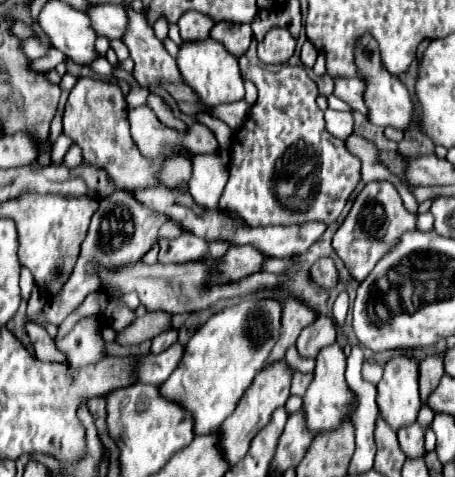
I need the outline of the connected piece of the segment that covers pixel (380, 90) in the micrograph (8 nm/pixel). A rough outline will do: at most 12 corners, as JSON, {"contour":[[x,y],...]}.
{"contour":[[362,37],[356,65],[370,123],[406,131],[412,97],[382,67],[376,41]]}

